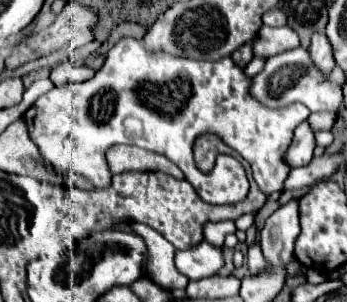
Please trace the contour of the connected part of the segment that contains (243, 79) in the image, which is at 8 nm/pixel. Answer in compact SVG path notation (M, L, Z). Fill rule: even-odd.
M126 37L108 51L102 67L92 79L84 83L66 83L50 89L30 107L24 121L28 125L30 139L38 145L38 151L42 153L42 159L54 171L82 175L92 183L94 189L106 189L110 185L112 173L106 163L106 151L112 145L124 143L136 147L150 147L150 151L166 155L182 169L184 177L192 183L196 193L206 203L212 203L212 175L202 173L192 159L194 139L210 131L218 133L224 143L230 143L230 147L250 163L252 177L262 189L262 193L272 195L276 191L282 191L282 183L290 173L290 167L282 161L282 155L292 141L294 129L302 121L306 121L310 111L302 103L294 103L286 109L266 109L248 95L248 85L250 79L240 67L234 65L230 57L222 61L194 61L170 57L164 53L150 55L146 53L140 39Z

